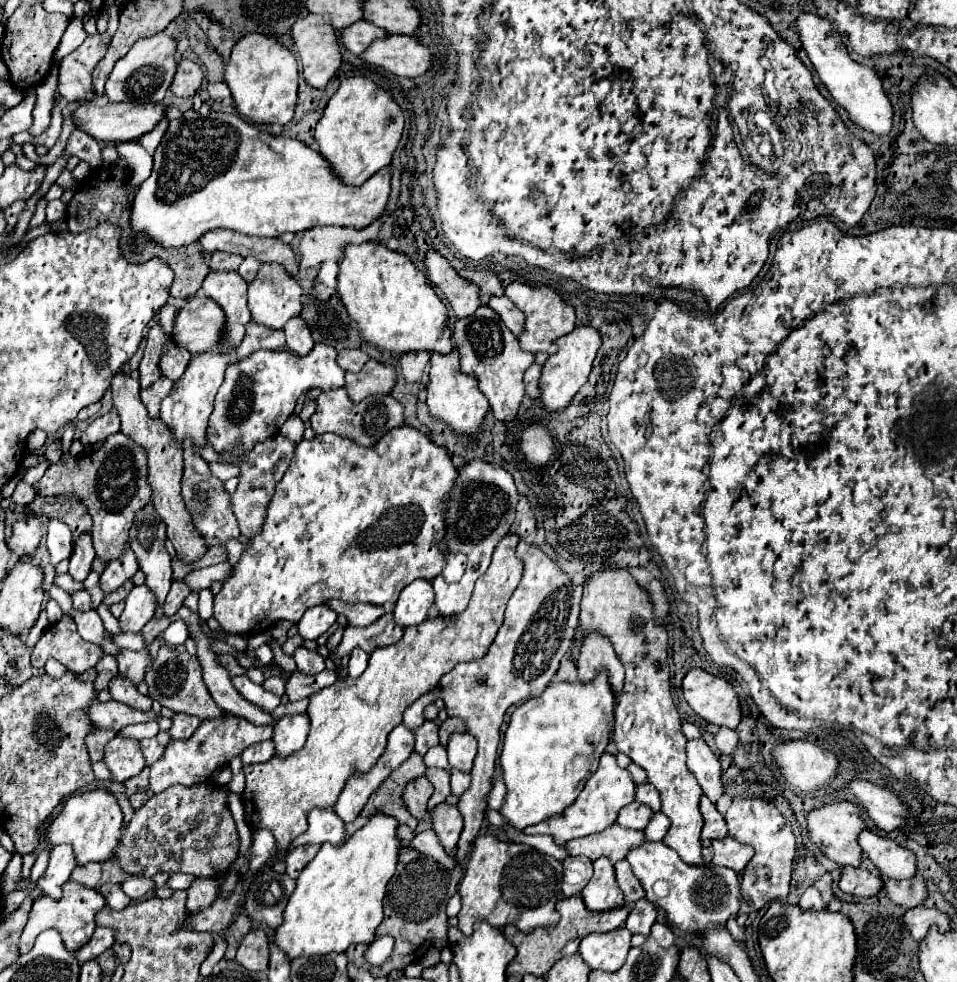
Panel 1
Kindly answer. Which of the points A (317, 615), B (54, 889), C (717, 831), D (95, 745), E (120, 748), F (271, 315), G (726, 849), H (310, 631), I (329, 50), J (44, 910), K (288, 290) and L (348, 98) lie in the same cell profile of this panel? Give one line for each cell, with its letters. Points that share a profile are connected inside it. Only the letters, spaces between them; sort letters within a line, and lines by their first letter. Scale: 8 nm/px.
A H
B
C
D
E
F K
G
I
J
L

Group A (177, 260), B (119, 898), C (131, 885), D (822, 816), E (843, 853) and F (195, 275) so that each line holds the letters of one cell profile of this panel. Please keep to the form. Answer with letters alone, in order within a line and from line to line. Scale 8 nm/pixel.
A F
B
C
D E

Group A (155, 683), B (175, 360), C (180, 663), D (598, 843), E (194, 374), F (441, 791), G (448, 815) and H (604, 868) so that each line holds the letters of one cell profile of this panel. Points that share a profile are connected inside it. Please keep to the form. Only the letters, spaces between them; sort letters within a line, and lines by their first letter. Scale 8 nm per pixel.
A C
B
D
E
F
G
H

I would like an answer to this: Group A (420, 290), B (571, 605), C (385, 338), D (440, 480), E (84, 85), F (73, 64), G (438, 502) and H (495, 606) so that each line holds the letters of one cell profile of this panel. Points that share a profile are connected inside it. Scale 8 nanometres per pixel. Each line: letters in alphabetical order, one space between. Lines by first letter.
A C
B
D G
E F
H

